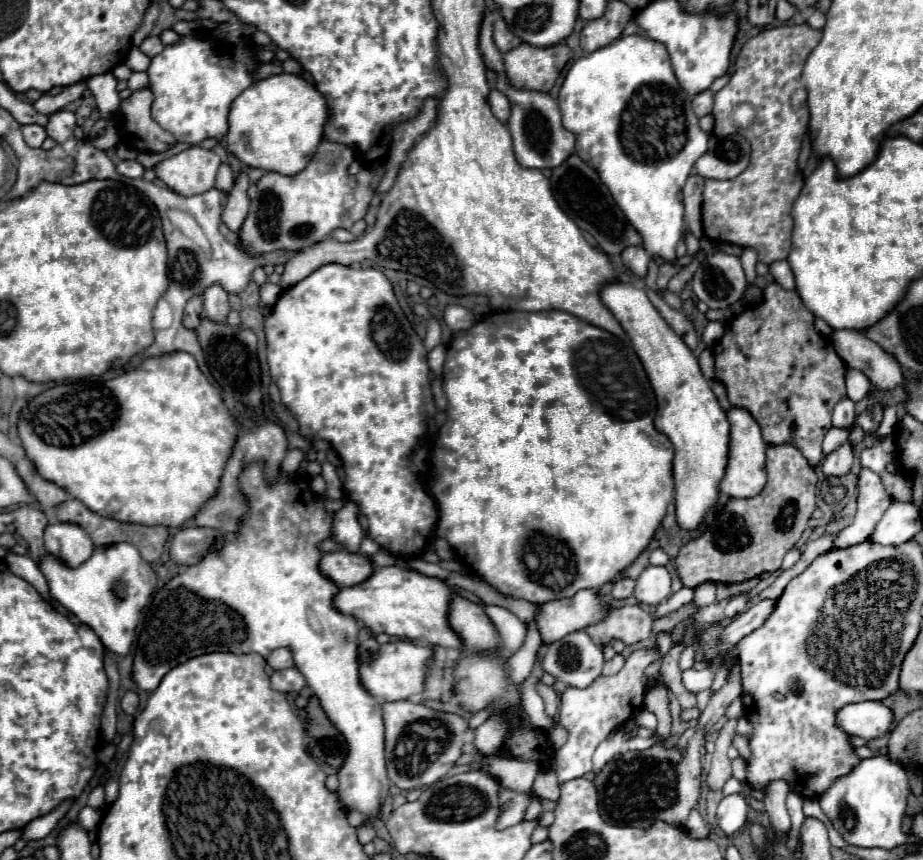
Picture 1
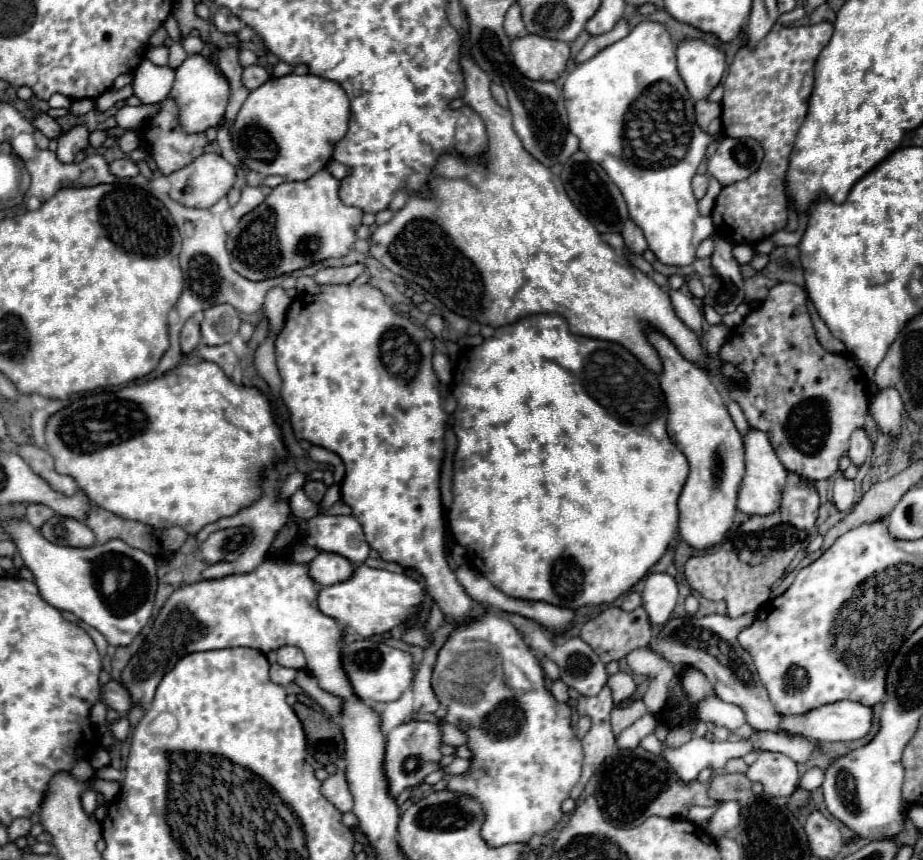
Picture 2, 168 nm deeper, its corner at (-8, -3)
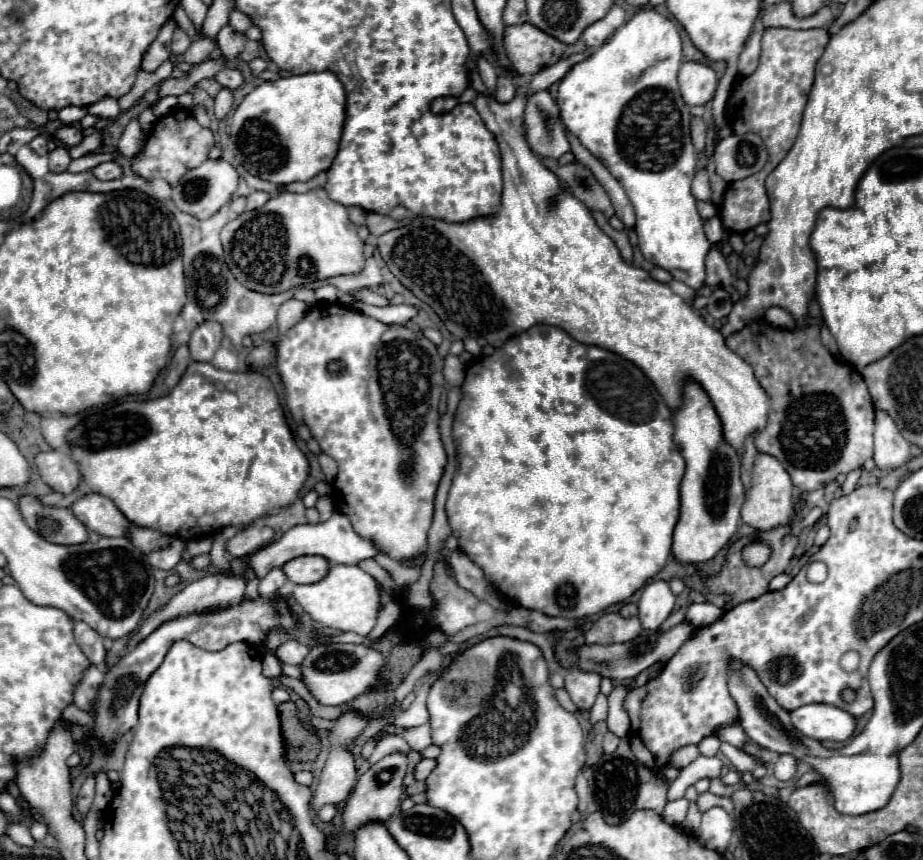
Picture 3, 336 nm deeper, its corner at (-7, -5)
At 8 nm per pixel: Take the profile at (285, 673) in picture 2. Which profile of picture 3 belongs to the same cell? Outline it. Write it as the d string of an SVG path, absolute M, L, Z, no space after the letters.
M265 654L261 664L263 664L263 674L269 676L269 678L279 678L283 674L281 666L279 666L279 660L275 656L271 656L271 654Z

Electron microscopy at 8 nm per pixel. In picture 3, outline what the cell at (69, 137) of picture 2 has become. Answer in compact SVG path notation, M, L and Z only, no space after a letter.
M55 148L53 152L49 152L49 170L51 172L65 172L69 166L71 158L67 148Z

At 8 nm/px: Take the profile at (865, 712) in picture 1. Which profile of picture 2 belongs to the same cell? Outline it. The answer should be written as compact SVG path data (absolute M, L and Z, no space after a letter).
M842 700L836 704L826 704L824 708L814 708L812 712L808 712L808 716L786 716L782 718L780 726L790 734L800 732L818 742L850 742L864 738L872 730L872 708L860 702Z

